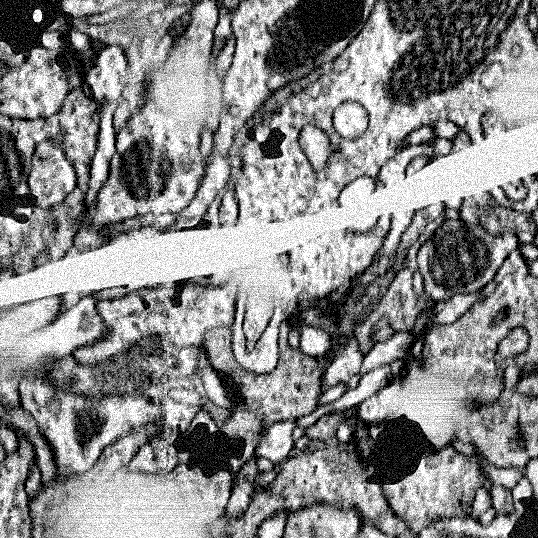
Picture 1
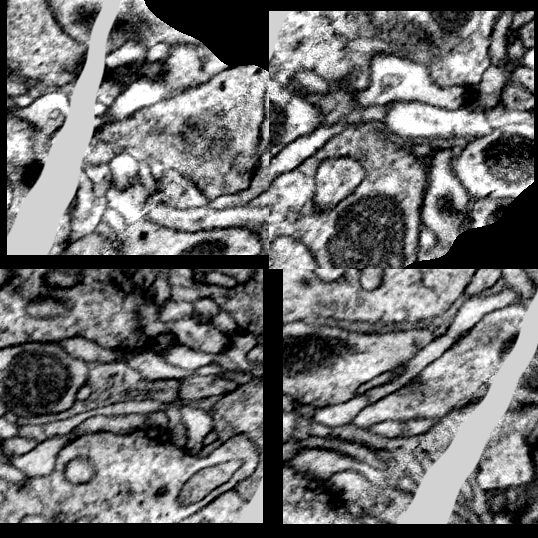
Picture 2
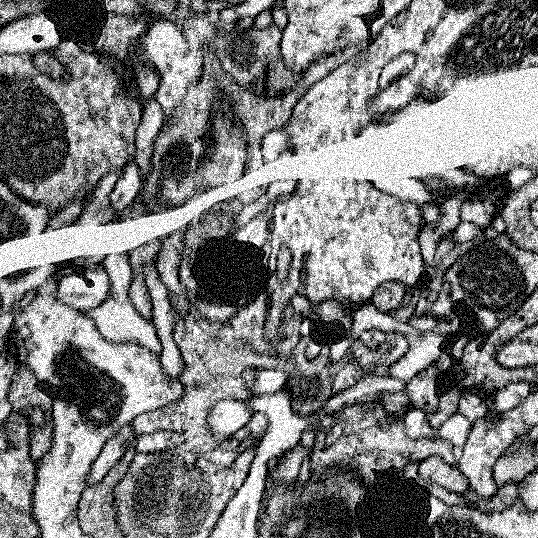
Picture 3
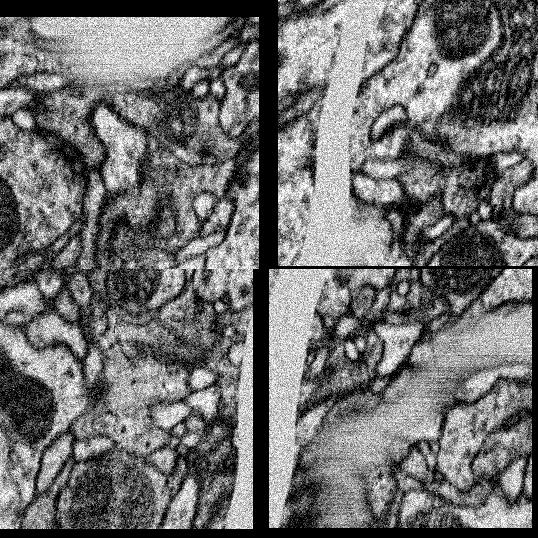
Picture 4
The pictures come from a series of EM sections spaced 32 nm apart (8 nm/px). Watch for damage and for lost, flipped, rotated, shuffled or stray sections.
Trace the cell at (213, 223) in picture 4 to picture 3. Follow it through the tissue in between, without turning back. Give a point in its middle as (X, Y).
(286, 185)

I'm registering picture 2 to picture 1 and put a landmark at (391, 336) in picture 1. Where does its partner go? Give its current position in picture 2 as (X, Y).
(142, 375)

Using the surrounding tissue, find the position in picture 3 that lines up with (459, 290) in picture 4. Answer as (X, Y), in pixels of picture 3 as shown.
(494, 307)

